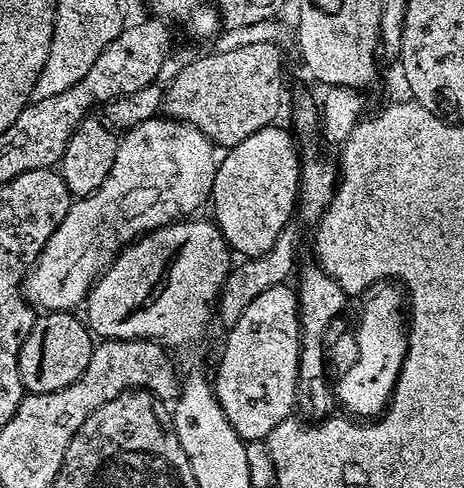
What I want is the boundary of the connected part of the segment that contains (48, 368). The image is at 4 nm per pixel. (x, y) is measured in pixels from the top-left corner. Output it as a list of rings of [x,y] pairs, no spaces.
[[[47,311],[39,315],[32,330],[28,330],[18,355],[22,387],[27,393],[55,392],[68,387],[84,374],[96,344],[89,327],[74,315],[73,311]]]

